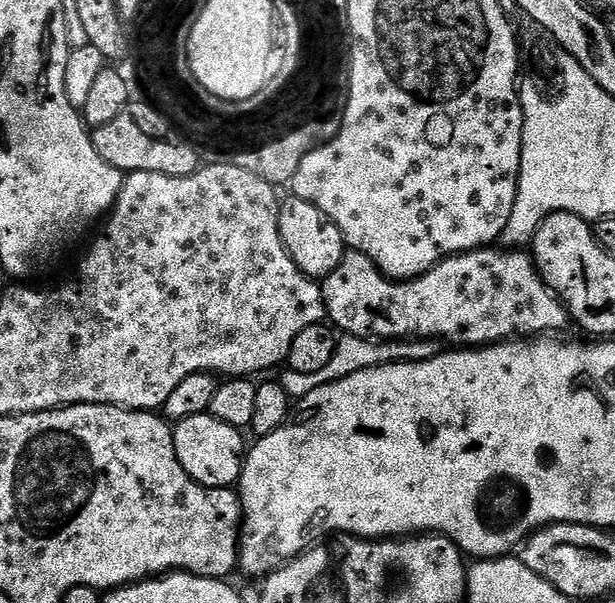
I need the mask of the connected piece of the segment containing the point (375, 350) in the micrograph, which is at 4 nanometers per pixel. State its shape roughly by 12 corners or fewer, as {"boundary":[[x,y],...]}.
{"boundary":[[341,335],[334,358],[311,374],[285,371],[293,401],[358,370],[439,356],[434,340]]}

